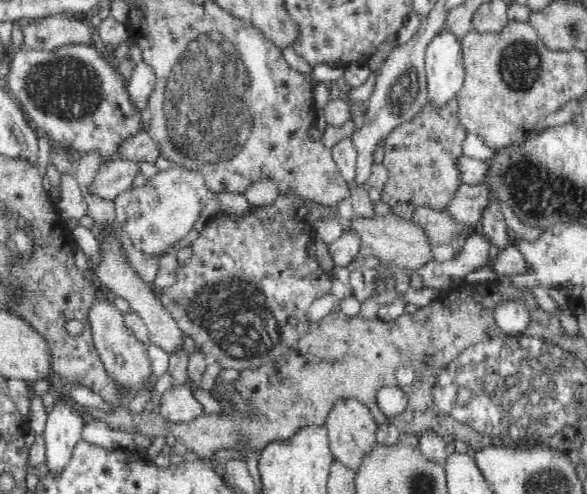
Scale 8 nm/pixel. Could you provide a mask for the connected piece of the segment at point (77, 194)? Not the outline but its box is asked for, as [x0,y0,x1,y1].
[56,171,89,222]

